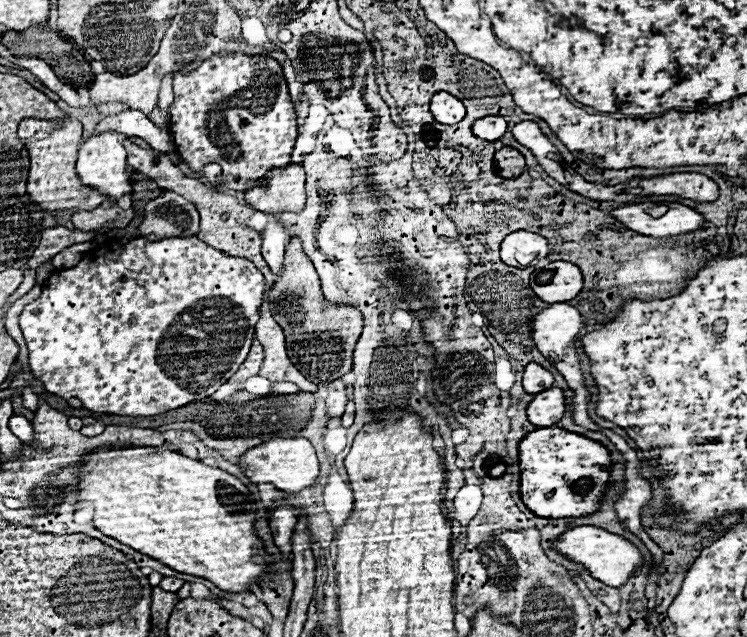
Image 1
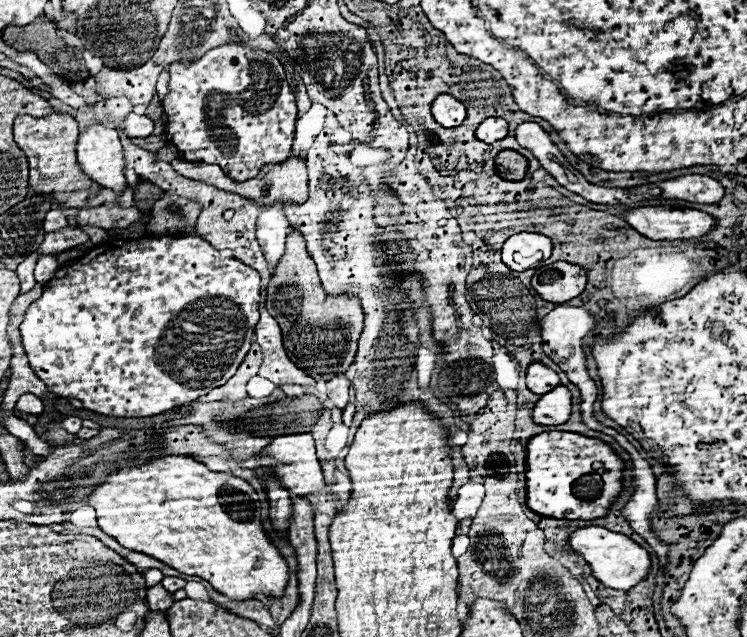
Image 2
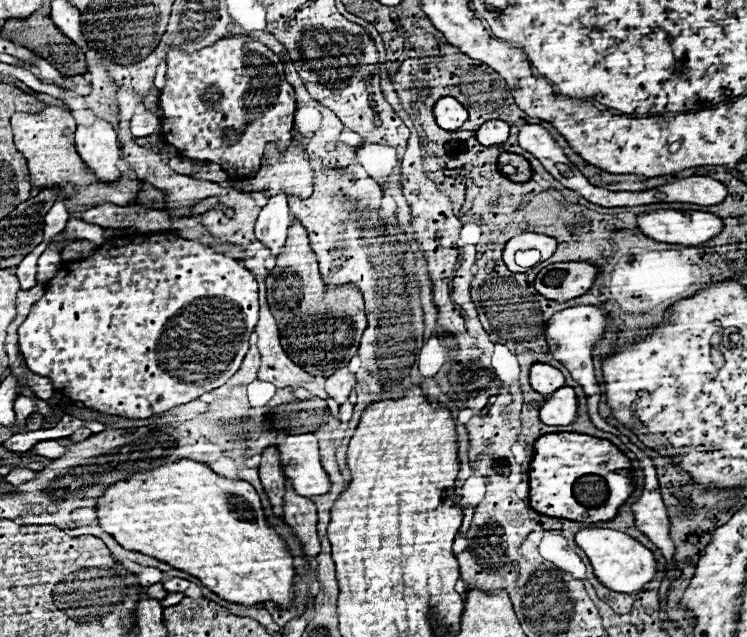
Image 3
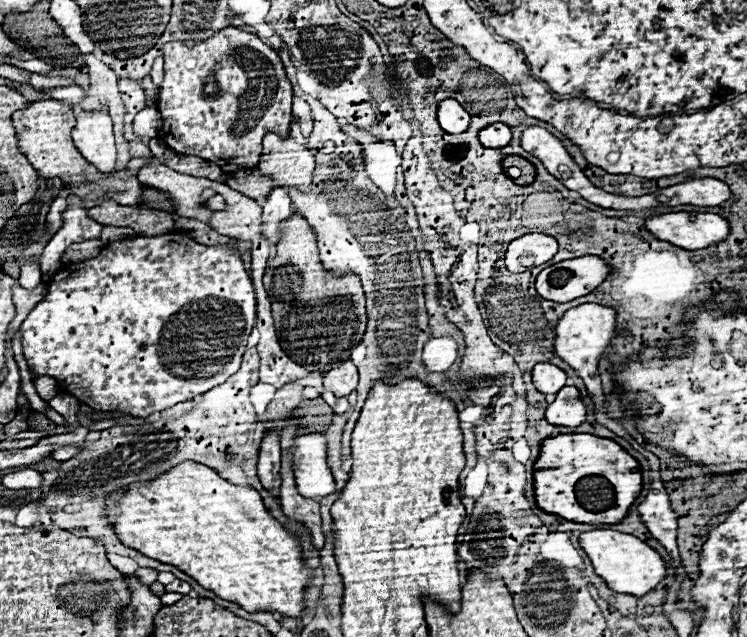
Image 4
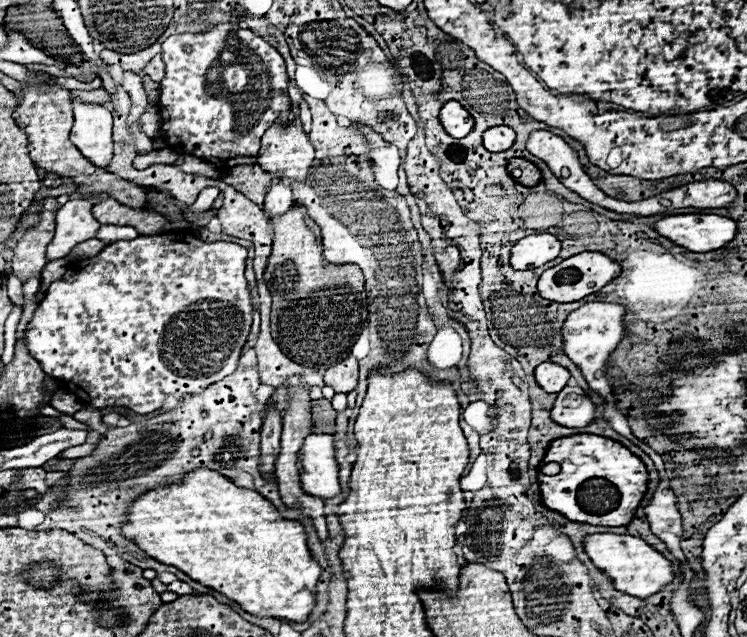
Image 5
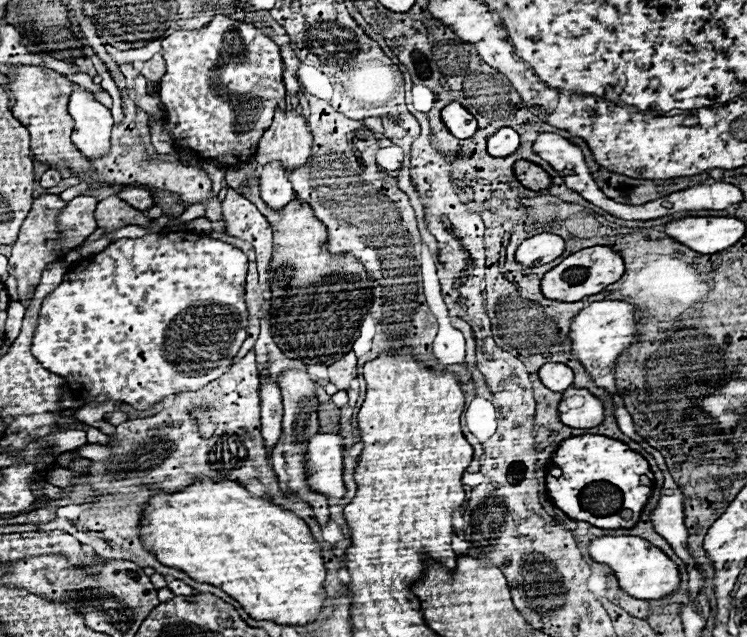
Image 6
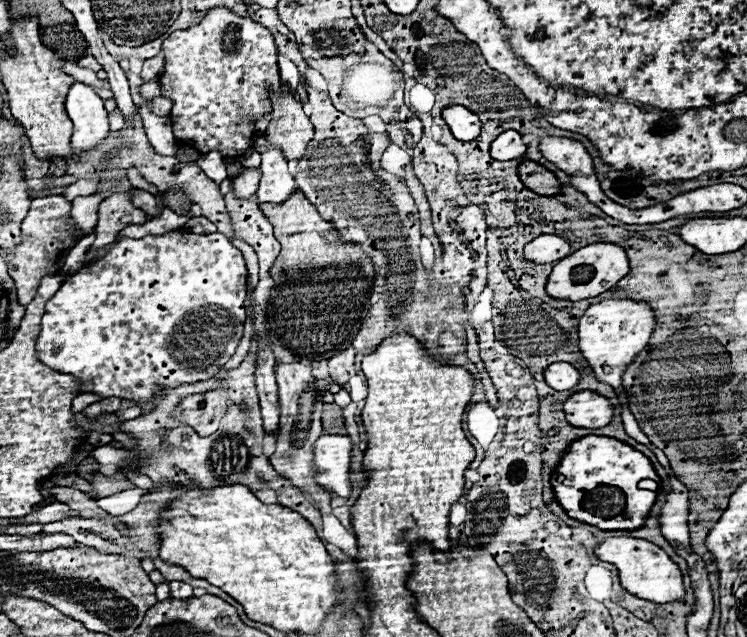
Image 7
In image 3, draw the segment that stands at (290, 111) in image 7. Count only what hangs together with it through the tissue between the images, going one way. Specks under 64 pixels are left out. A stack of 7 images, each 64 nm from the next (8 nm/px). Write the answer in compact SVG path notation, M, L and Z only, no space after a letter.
M268 142L262 166L254 176L252 186L264 196L286 192L288 196L308 198L312 194L312 178L312 162L302 146L290 144L284 152L280 152L274 142Z

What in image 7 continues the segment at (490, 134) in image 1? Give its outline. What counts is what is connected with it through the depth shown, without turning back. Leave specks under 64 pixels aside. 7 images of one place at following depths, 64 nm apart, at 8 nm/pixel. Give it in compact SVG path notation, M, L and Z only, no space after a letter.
M516 130L502 132L490 146L490 154L496 160L508 162L508 160L520 160L526 156L526 144L522 142L522 134Z

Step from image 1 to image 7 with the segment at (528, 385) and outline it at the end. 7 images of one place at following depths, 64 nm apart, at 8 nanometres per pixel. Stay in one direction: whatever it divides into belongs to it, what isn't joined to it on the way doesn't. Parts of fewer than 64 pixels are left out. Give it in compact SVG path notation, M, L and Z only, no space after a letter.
M554 362L544 370L544 378L550 384L550 388L562 392L572 390L580 382L580 372L568 362Z

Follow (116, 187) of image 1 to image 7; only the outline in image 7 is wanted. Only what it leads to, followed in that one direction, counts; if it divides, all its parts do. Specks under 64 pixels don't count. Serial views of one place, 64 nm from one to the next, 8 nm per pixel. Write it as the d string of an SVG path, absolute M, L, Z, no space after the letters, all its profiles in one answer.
M74 82L66 96L66 114L74 124L72 146L90 150L108 136L108 114L104 100L86 84Z

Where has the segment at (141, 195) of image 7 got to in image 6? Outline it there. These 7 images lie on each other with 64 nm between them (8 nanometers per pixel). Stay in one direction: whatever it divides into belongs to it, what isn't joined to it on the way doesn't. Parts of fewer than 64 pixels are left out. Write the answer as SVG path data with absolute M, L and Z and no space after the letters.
M126 188L126 190L118 192L118 196L122 196L122 200L126 200L130 206L134 206L138 210L150 210L154 206L150 192L144 188Z

